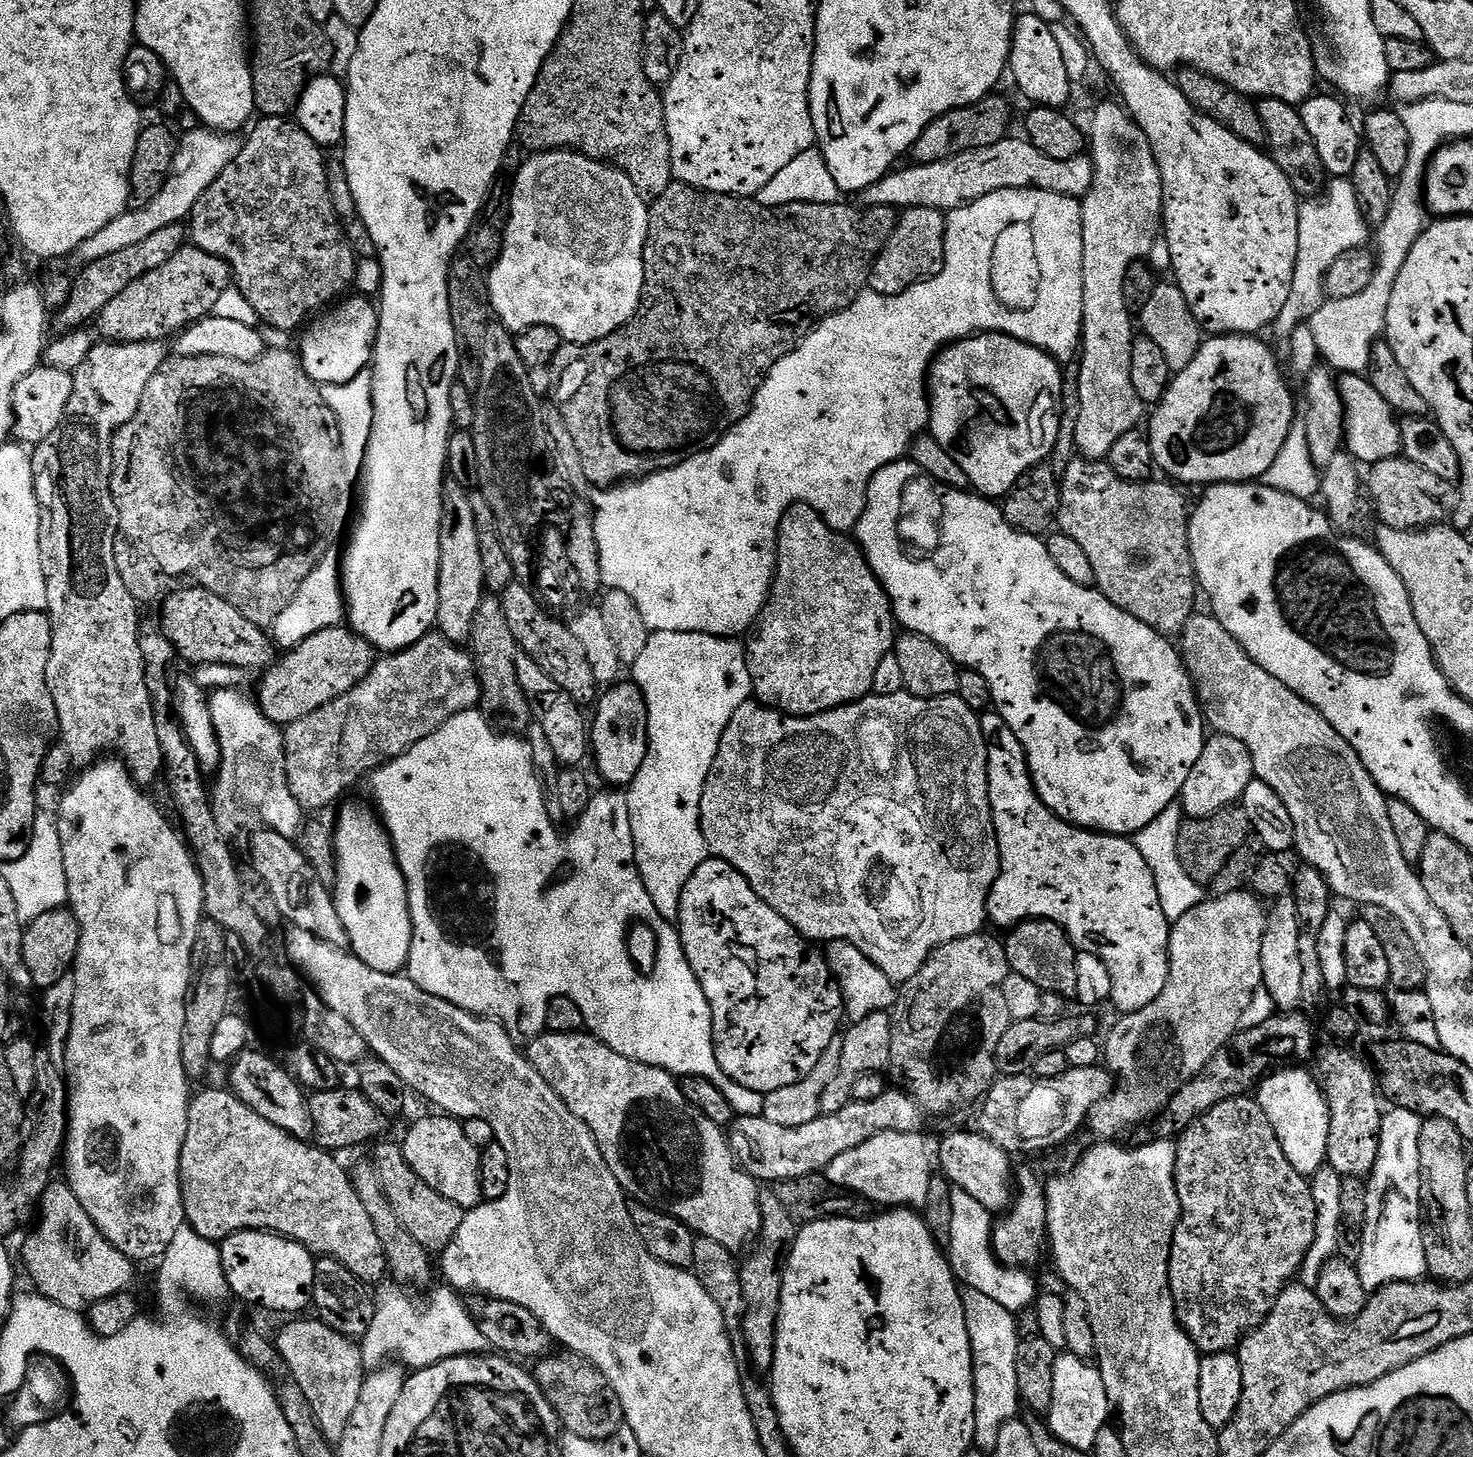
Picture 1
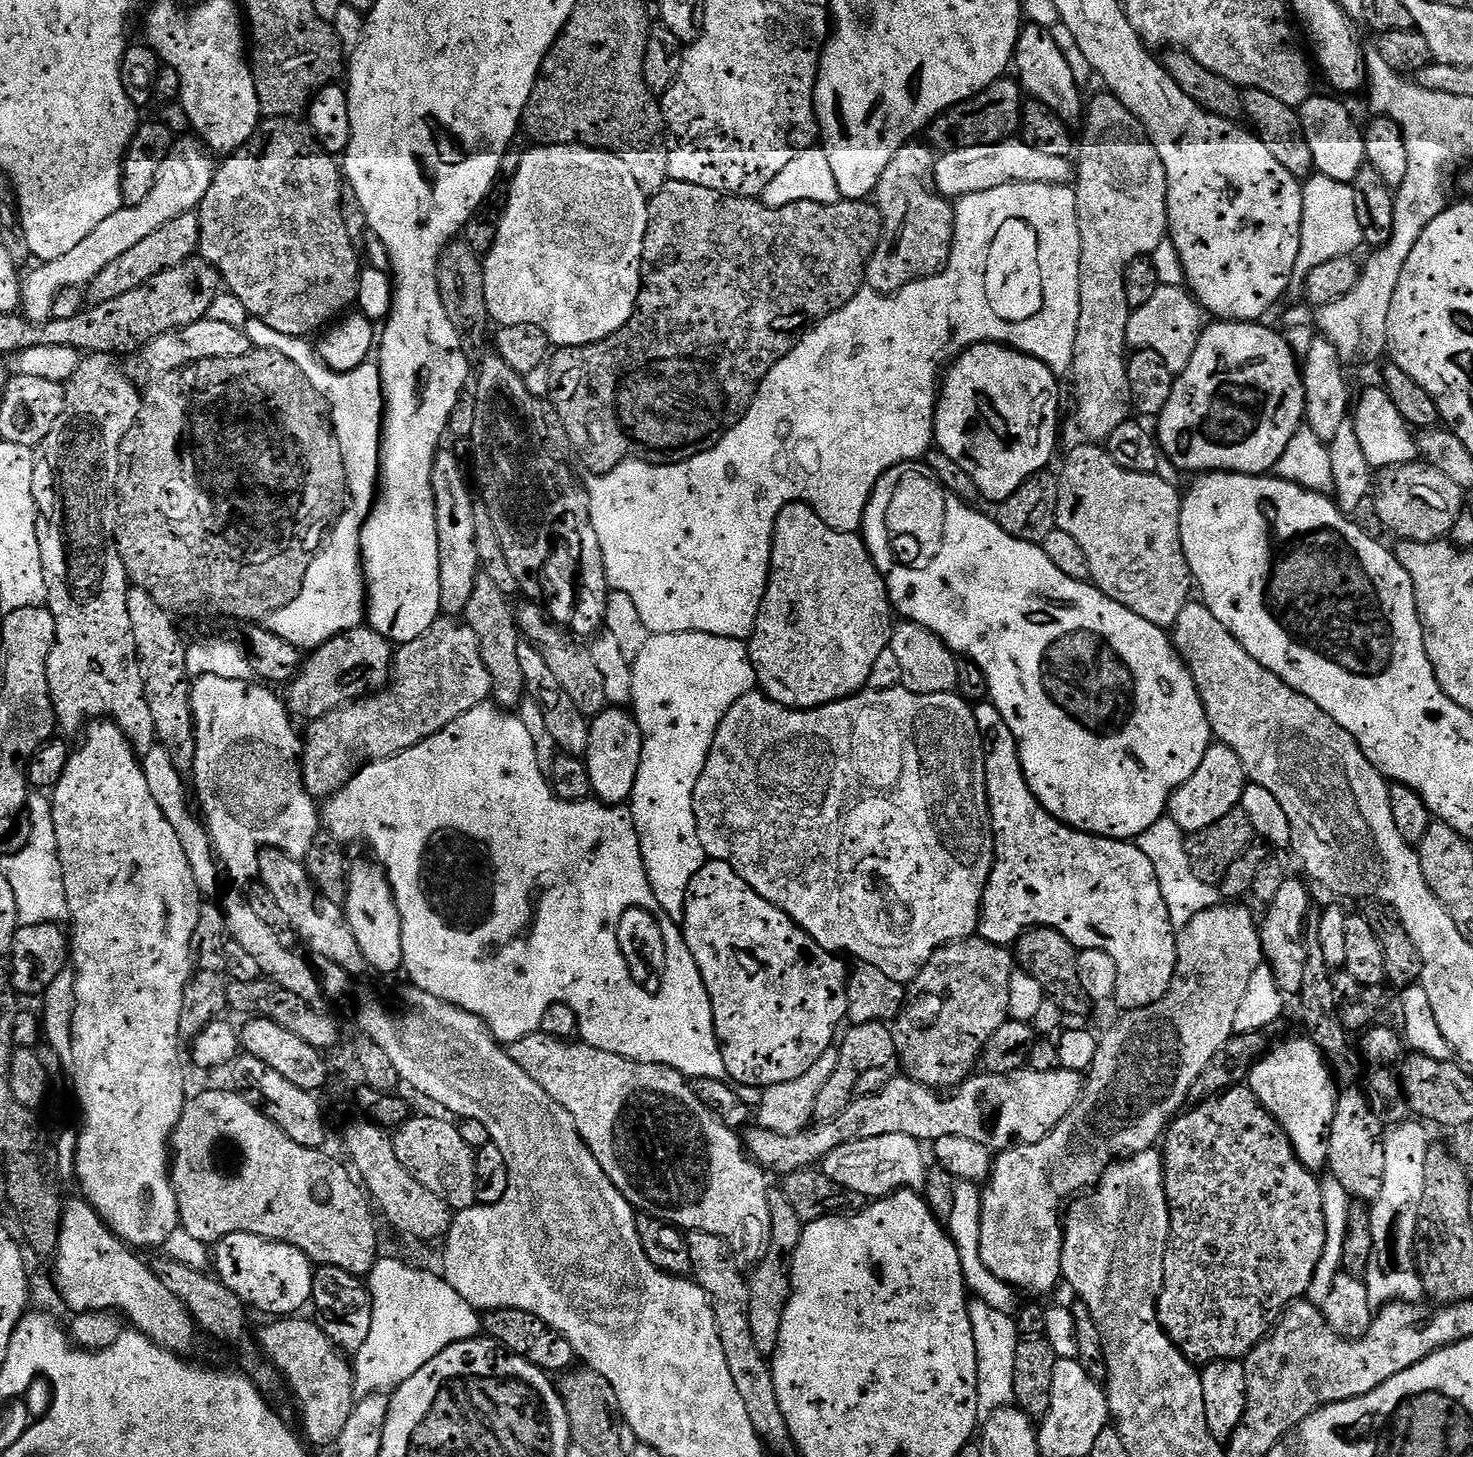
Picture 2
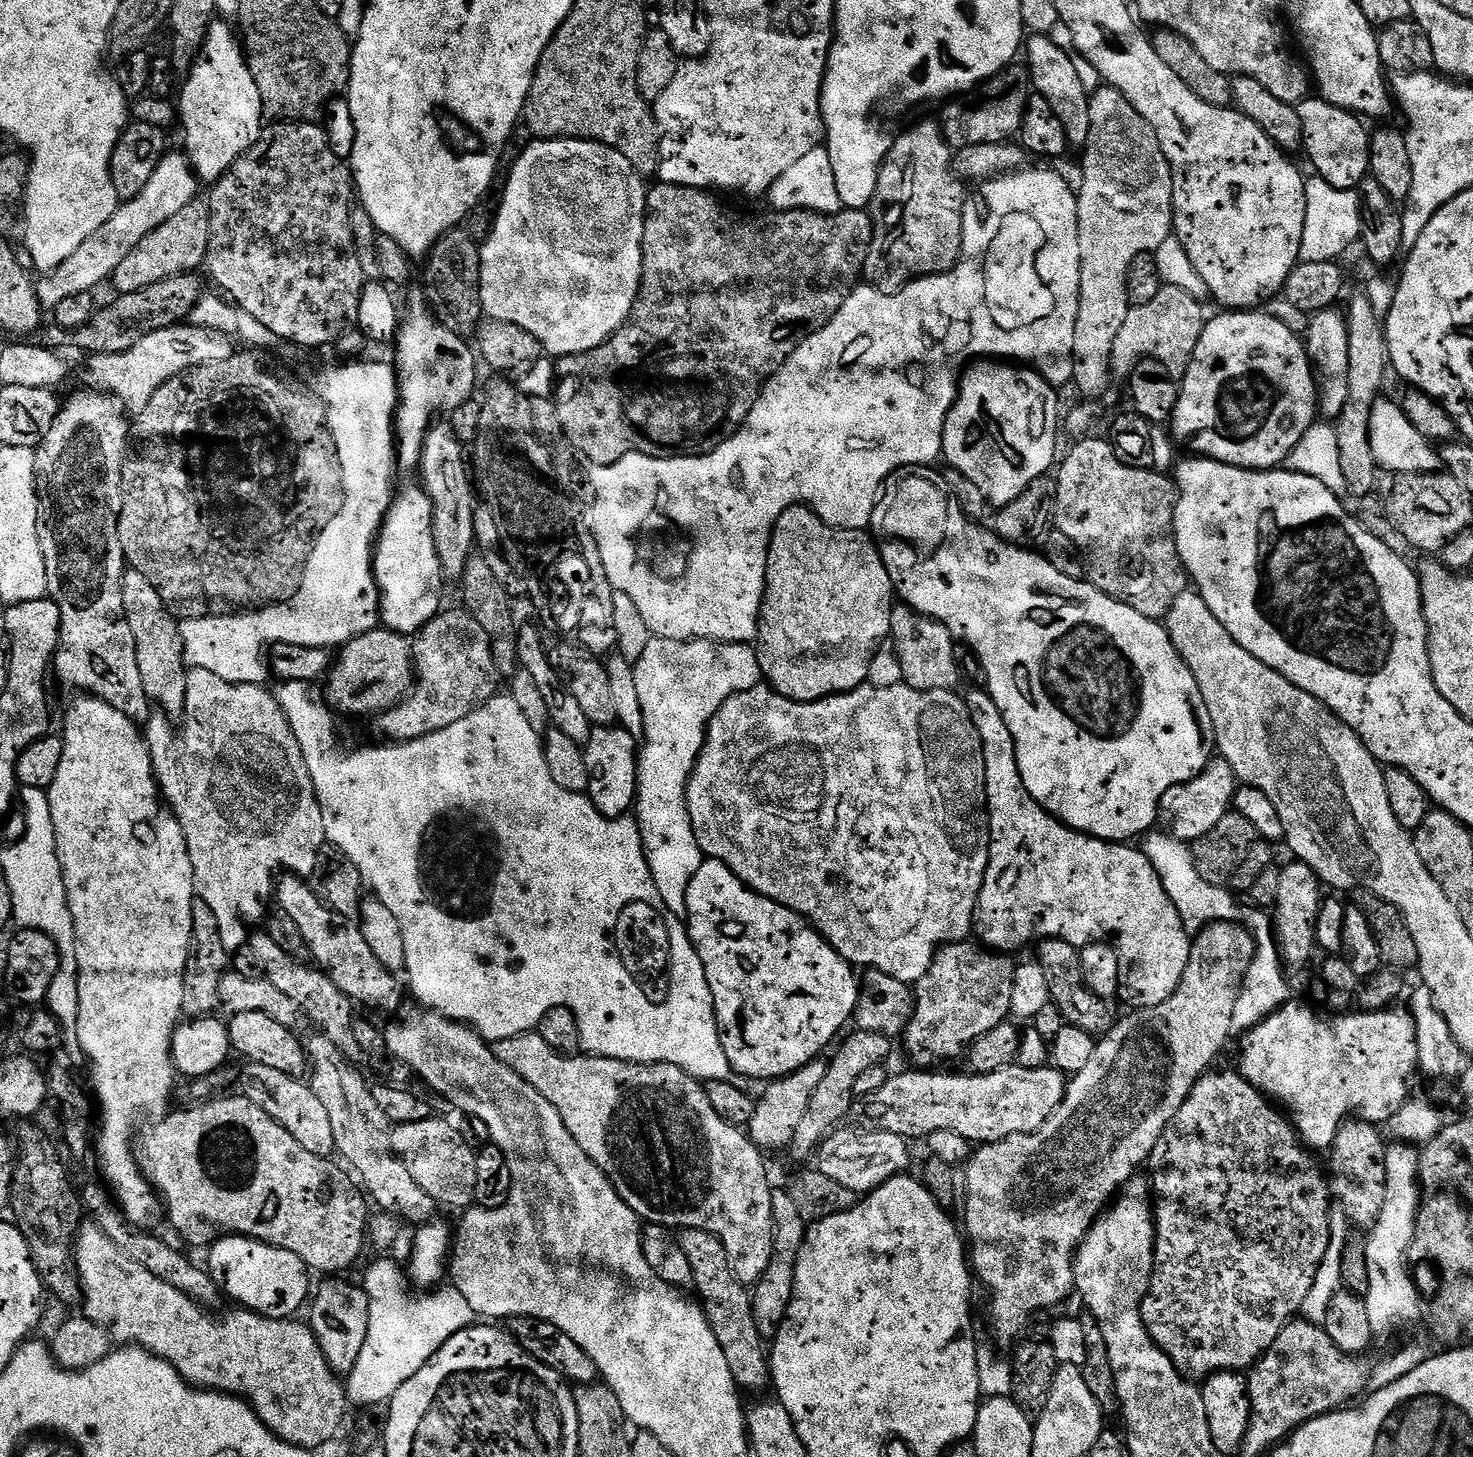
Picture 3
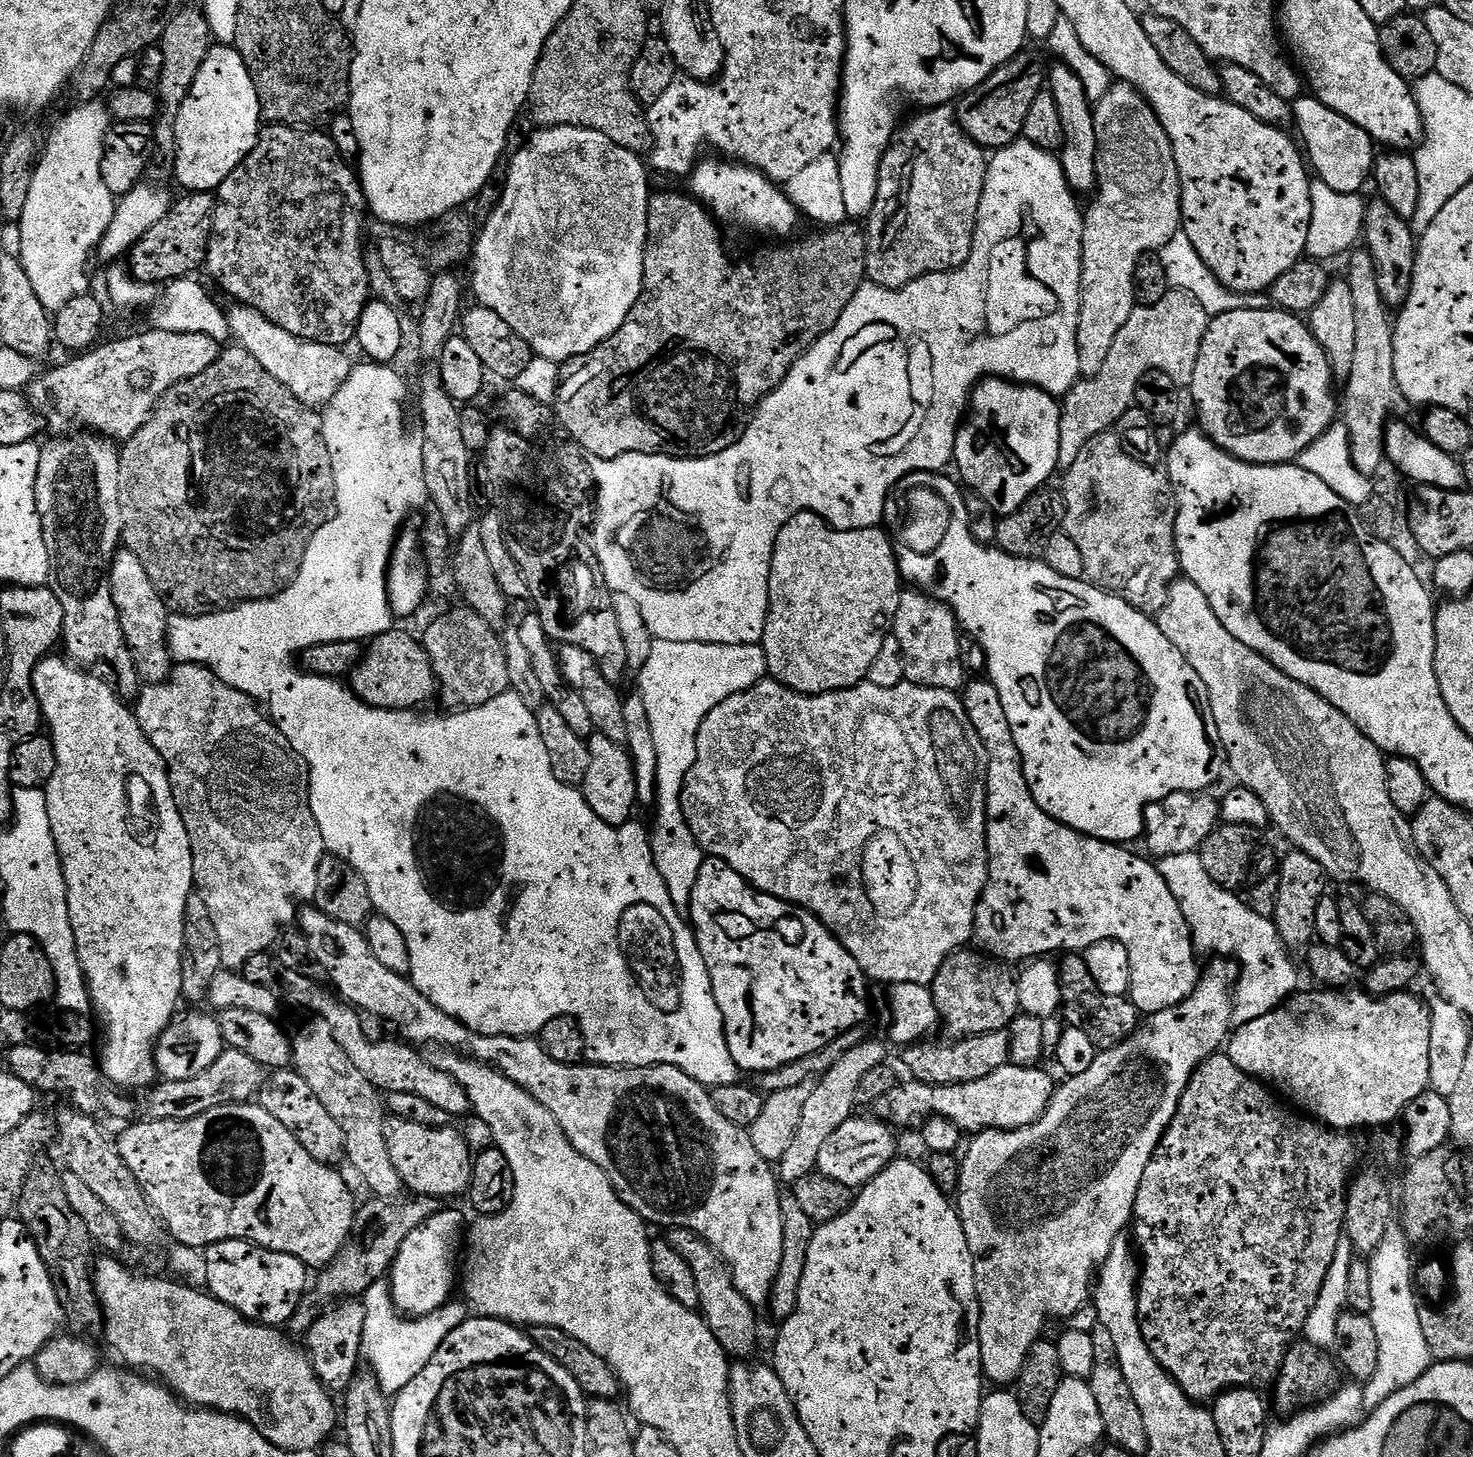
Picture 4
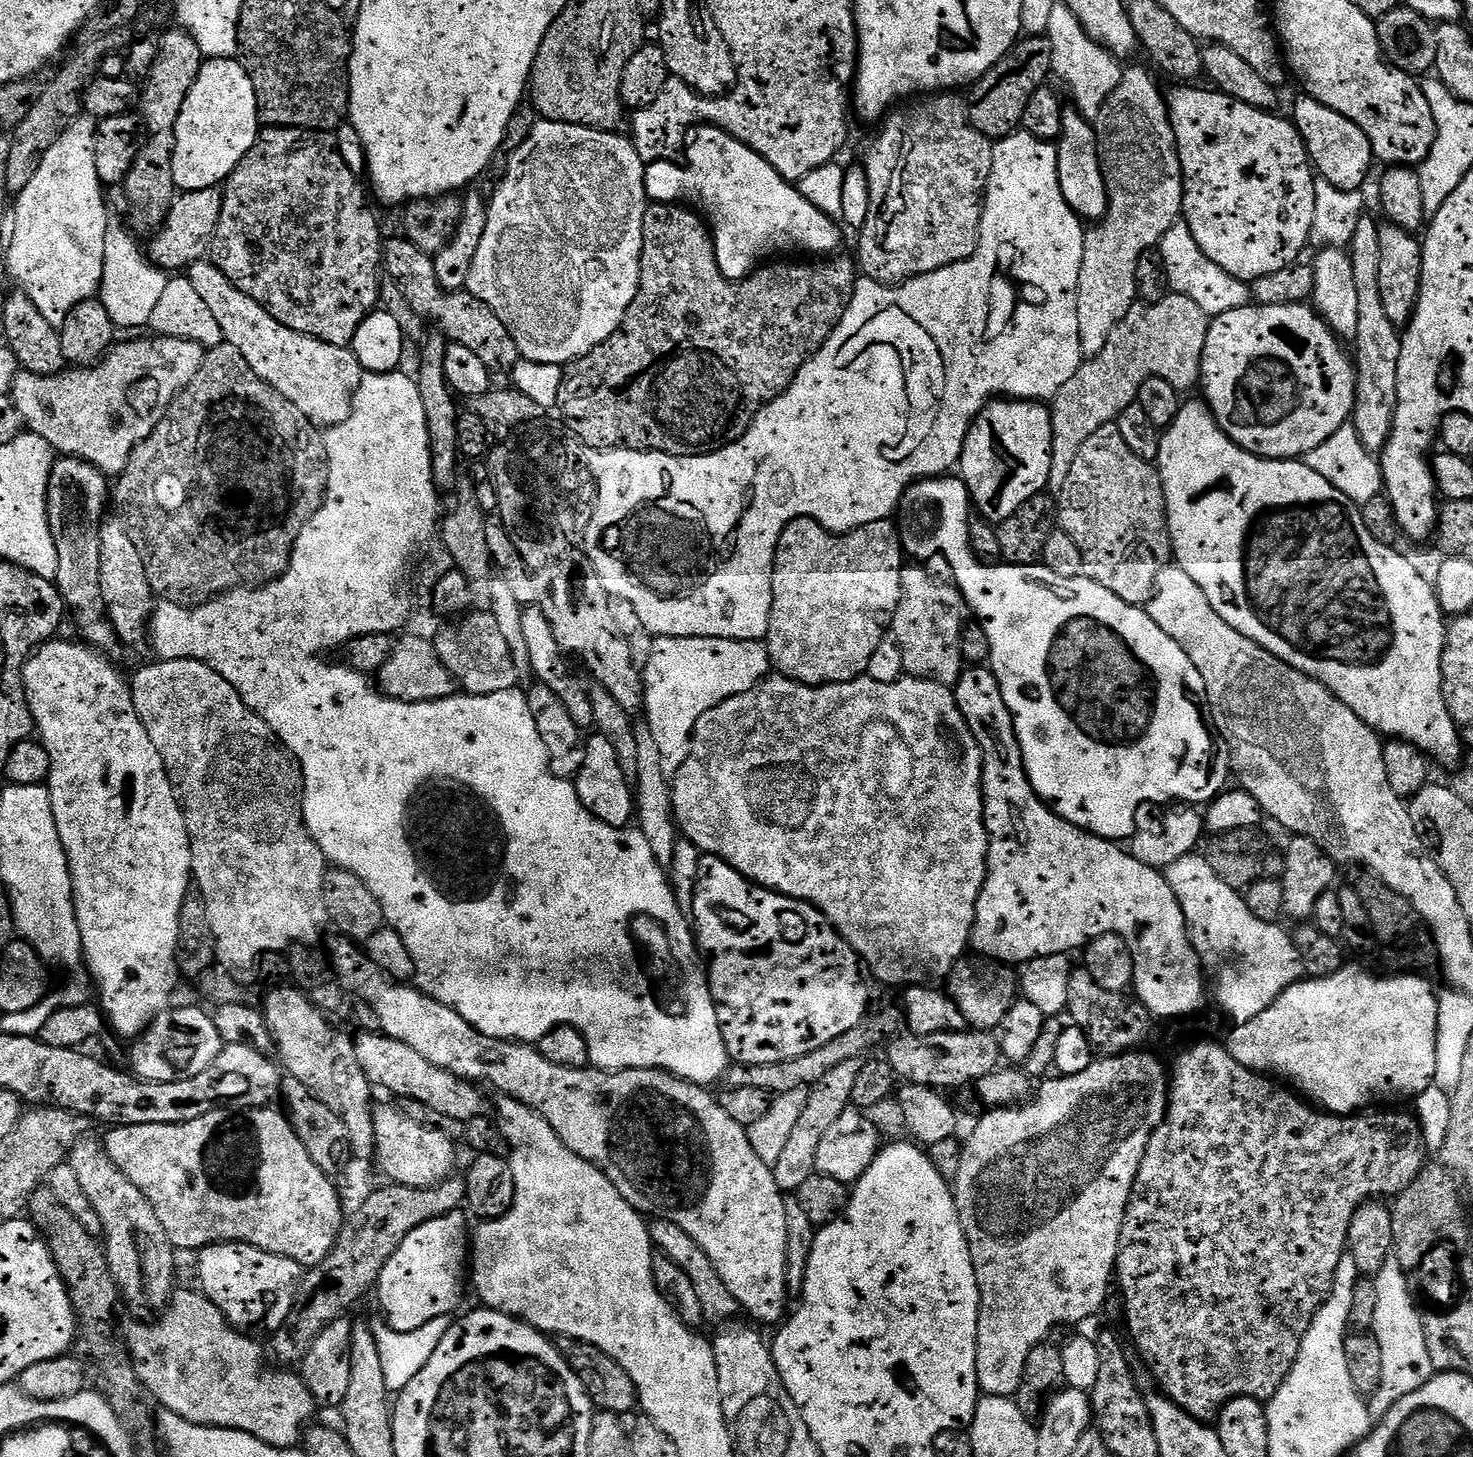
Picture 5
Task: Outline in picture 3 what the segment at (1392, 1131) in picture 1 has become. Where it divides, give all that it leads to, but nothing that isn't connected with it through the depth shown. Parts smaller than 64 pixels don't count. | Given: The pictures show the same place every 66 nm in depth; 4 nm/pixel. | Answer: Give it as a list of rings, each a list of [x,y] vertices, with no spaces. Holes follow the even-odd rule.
[[[1392,1142],[1387,1145],[1386,1154],[1386,1202],[1378,1222],[1367,1237],[1366,1262],[1370,1262],[1370,1290],[1363,1297],[1366,1302],[1366,1314],[1370,1314],[1370,1326],[1377,1337],[1408,1324],[1416,1315],[1421,1315],[1420,1292],[1408,1273],[1410,1249],[1416,1213],[1418,1211],[1419,1158],[1420,1153],[1411,1143]]]

